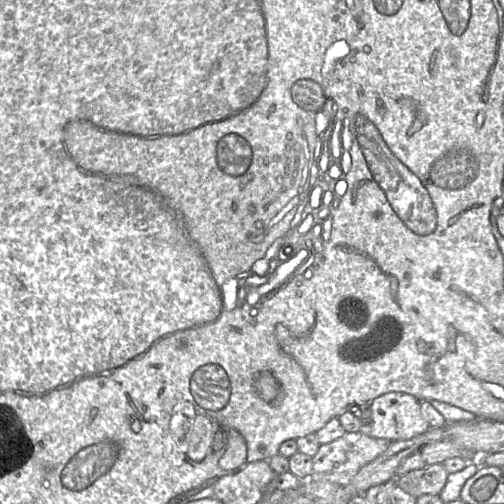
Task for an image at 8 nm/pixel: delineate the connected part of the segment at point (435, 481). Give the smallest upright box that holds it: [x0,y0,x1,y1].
[395,464,448,498]

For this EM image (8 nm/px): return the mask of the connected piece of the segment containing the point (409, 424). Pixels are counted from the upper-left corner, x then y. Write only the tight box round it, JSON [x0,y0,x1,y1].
[360,392,430,442]

